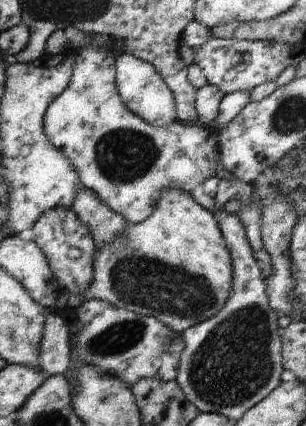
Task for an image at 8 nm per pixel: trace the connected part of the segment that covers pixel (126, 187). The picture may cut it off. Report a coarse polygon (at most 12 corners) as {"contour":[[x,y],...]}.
{"contour":[[87,35],[47,105],[48,141],[128,223],[216,175],[214,131],[152,127]]}

